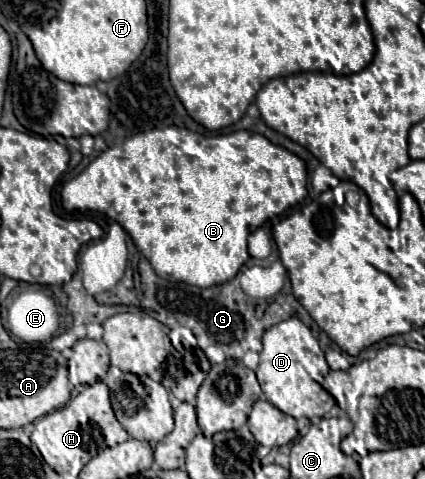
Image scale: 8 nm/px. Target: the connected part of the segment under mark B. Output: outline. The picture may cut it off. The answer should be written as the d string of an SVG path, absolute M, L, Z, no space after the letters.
M170 126L134 134L122 144L104 150L78 176L64 184L62 206L66 210L104 212L130 234L136 248L150 260L158 276L198 288L210 288L232 280L240 266L250 258L246 240L252 230L306 198L306 180L304 160L274 146L260 134L242 130L206 138L190 134L186 128Z

